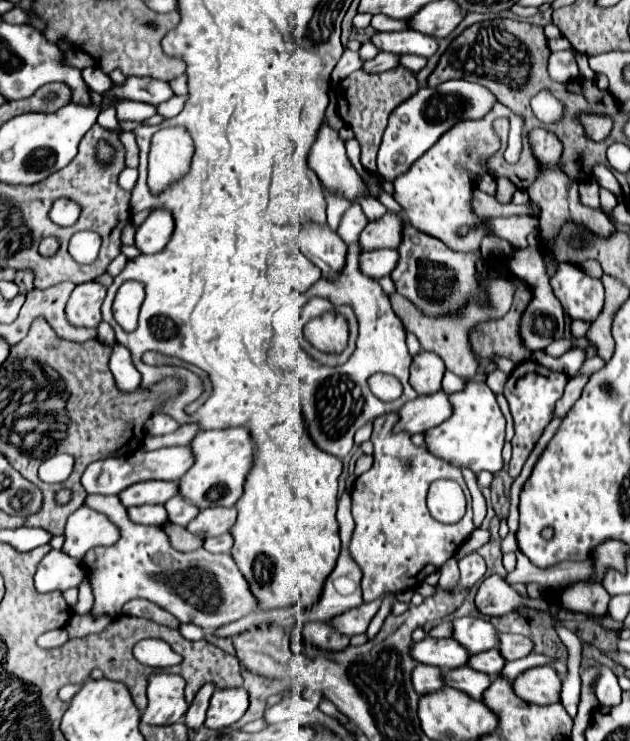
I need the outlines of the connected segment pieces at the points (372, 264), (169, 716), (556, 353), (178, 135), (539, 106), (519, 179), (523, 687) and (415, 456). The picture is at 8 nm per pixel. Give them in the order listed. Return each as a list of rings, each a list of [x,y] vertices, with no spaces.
[[[372,250],[372,252],[362,252],[360,260],[360,270],[362,274],[370,278],[382,278],[392,272],[392,268],[398,262],[398,252],[396,250]]]
[[[152,674],[148,680],[148,706],[142,712],[144,724],[174,724],[184,718],[186,682],[176,674]]]
[[[571,338],[567,339],[560,339],[560,340],[554,340],[552,344],[550,344],[545,351],[553,356],[553,357],[559,357],[568,350],[570,350],[572,347],[572,340]]]
[[[178,126],[158,130],[152,140],[158,140],[158,144],[150,148],[148,188],[158,196],[190,170],[194,144],[190,134]]]
[[[546,90],[532,98],[532,110],[542,122],[556,122],[562,116],[562,104]]]
[[[524,144],[520,160],[516,164],[506,164],[504,158],[488,158],[486,170],[492,172],[496,178],[508,178],[518,190],[526,190],[538,174],[538,162],[532,156],[532,150]]]
[[[550,666],[528,668],[518,674],[512,682],[512,688],[518,698],[532,704],[554,704],[560,702],[560,678]]]
[[[384,414],[378,420],[372,422],[374,432],[372,432],[372,444],[374,444],[374,464],[368,472],[364,472],[362,476],[356,478],[354,482],[354,490],[352,490],[352,516],[354,516],[354,532],[352,532],[352,540],[348,546],[350,556],[354,558],[354,562],[360,566],[364,578],[362,578],[362,600],[370,602],[378,596],[382,596],[384,592],[404,592],[408,588],[412,588],[412,580],[414,576],[420,574],[420,582],[424,580],[424,572],[426,576],[440,570],[440,566],[452,558],[458,550],[458,546],[466,540],[466,536],[474,530],[472,524],[472,512],[470,508],[466,510],[464,518],[456,524],[442,524],[438,520],[434,520],[426,508],[426,492],[430,482],[438,480],[438,478],[450,478],[450,480],[458,480],[460,486],[464,486],[466,498],[468,498],[468,506],[470,506],[470,494],[468,488],[464,484],[462,472],[458,468],[454,468],[452,464],[432,456],[424,446],[416,448],[410,442],[410,434],[400,432],[394,434],[392,426],[398,420],[396,414]]]

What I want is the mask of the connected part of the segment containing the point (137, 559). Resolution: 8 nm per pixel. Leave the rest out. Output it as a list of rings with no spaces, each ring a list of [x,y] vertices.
[[[88,496],[84,504],[104,514],[120,530],[118,544],[92,548],[82,558],[94,594],[94,618],[104,614],[118,616],[128,600],[146,598],[174,614],[180,622],[194,622],[202,630],[212,632],[258,608],[248,580],[230,554],[212,554],[204,548],[194,552],[174,550],[160,526],[134,524],[118,496]]]

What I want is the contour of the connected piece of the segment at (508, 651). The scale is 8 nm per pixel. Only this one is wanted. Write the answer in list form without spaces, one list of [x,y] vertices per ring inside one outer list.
[[[498,634],[498,652],[502,652],[504,660],[524,658],[532,652],[534,644],[528,636],[518,634]]]

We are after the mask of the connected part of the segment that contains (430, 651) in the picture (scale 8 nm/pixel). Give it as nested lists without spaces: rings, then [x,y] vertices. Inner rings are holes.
[[[426,636],[420,642],[414,642],[410,646],[410,656],[414,656],[416,662],[436,666],[440,670],[460,668],[468,662],[468,652],[452,638],[438,640],[432,636]]]

